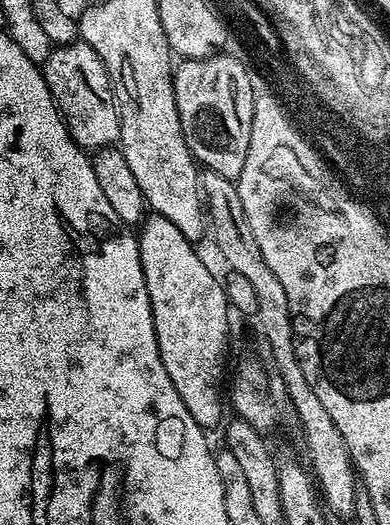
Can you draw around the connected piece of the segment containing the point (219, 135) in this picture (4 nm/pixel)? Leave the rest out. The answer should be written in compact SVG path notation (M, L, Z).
M222 51L198 61L182 60L173 70L173 86L175 103L179 107L179 123L183 127L183 135L187 139L187 147L193 153L194 161L227 179L236 181L243 171L243 163L247 163L255 86L253 87L253 81L249 78L244 63L228 57L227 54L228 52Z

